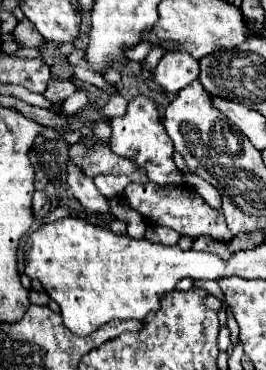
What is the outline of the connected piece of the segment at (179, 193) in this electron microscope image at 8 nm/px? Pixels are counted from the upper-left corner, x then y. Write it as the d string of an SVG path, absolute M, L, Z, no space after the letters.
M154 182L148 184L130 184L124 190L124 200L128 202L130 208L138 210L142 214L142 218L150 224L158 224L158 226L168 226L172 230L176 230L182 236L188 238L198 238L198 236L210 236L218 242L230 242L232 240L232 232L226 226L224 214L222 210L216 210L212 206L208 206L196 192L192 192L190 188L184 186L158 186Z

